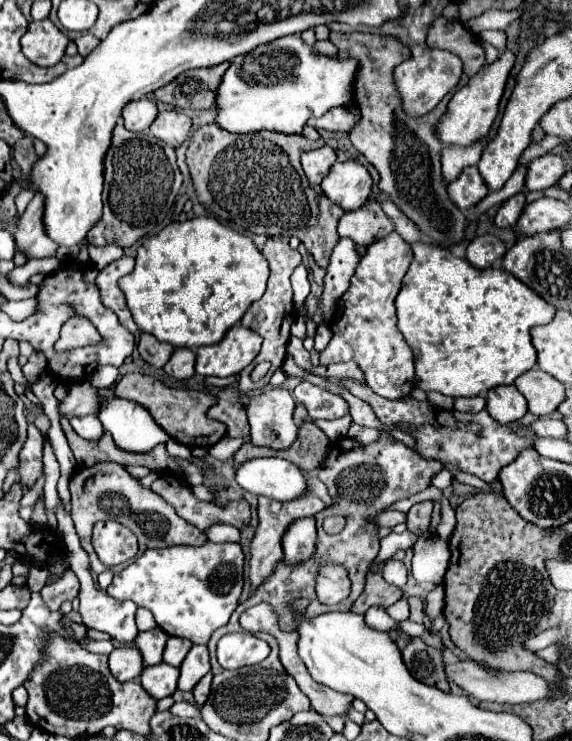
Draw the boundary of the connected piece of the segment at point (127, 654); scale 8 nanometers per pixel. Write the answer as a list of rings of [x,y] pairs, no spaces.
[[[118,646],[118,648],[114,648],[108,656],[108,664],[110,664],[112,676],[118,682],[134,680],[144,670],[144,662],[142,662],[140,650],[136,650],[136,646]]]

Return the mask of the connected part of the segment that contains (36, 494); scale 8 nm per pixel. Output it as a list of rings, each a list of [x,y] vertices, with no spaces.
[[[44,474],[24,492],[24,498],[22,498],[22,506],[34,506],[36,504],[36,500],[40,498],[40,494],[42,494],[42,490],[44,490]]]

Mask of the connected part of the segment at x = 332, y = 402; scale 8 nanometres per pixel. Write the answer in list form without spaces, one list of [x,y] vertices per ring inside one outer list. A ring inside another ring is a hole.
[[[302,380],[294,388],[294,396],[304,404],[310,418],[334,420],[334,418],[342,418],[348,414],[348,402],[340,394],[314,386],[308,380]]]

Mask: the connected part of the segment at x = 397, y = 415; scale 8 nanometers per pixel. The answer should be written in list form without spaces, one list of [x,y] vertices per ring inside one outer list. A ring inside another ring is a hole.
[[[344,380],[346,382],[346,388],[366,400],[376,416],[388,424],[390,428],[394,428],[394,422],[410,422],[410,424],[416,424],[420,430],[414,434],[414,440],[418,444],[418,452],[424,456],[424,458],[432,458],[432,460],[440,460],[440,462],[450,462],[454,466],[458,466],[460,470],[468,472],[468,474],[474,474],[482,480],[496,480],[498,472],[502,466],[510,464],[518,454],[520,450],[528,448],[530,442],[516,436],[510,428],[518,426],[518,424],[510,424],[510,426],[502,426],[498,422],[494,422],[486,410],[478,412],[478,414],[460,414],[460,412],[442,412],[438,408],[434,408],[430,402],[418,402],[410,396],[406,398],[400,398],[400,400],[388,400],[388,398],[382,398],[378,394],[374,394],[368,386],[362,386],[362,384],[356,384],[352,380]]]

